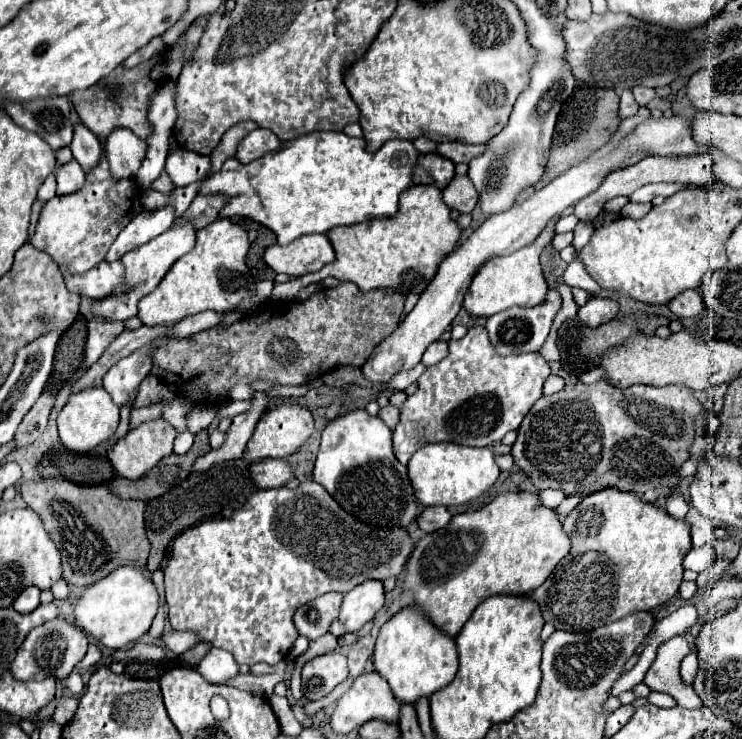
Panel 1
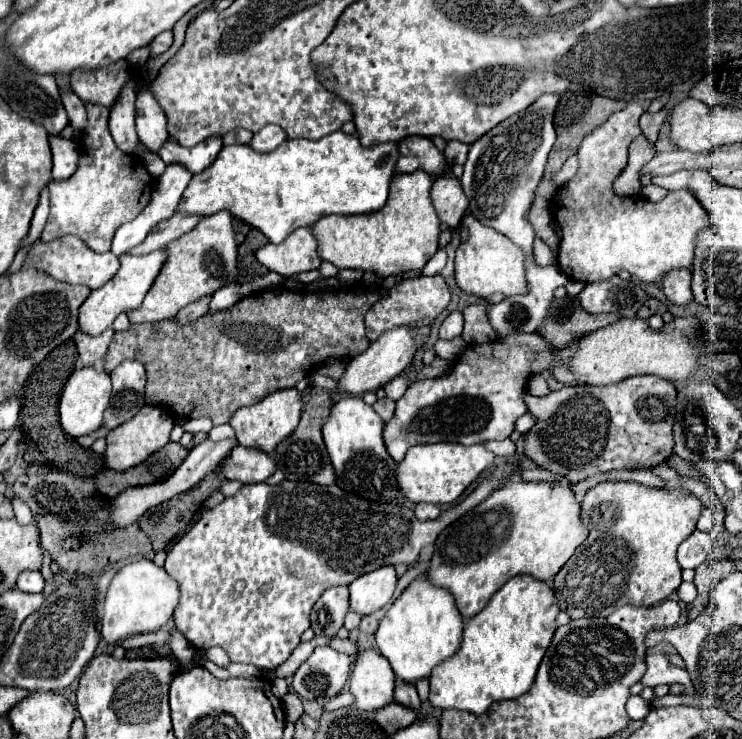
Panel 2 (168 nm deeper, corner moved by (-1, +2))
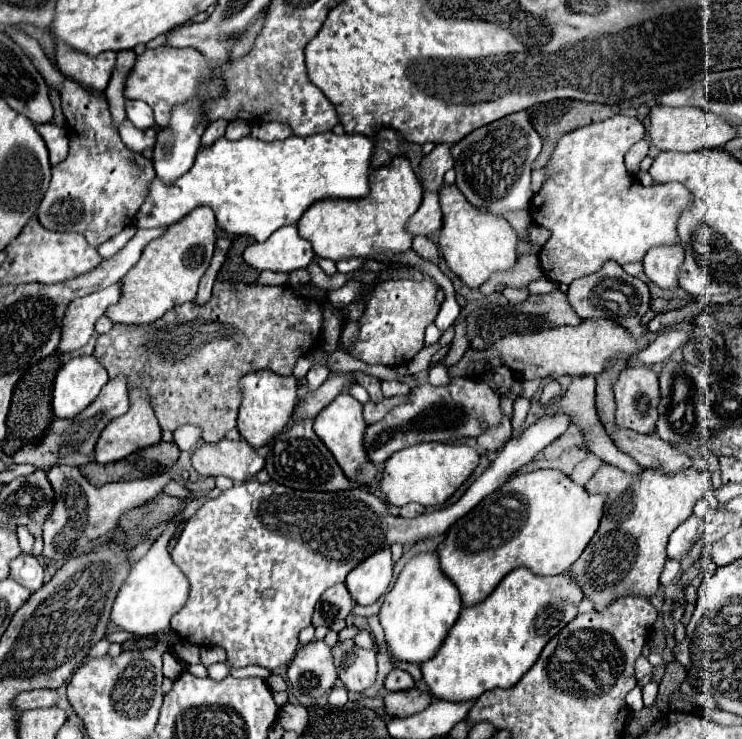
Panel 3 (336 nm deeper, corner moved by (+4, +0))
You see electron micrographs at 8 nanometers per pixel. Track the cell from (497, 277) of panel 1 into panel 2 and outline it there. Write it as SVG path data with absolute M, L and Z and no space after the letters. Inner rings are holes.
M466 214L462 218L462 226L468 230L468 238L456 250L456 282L458 282L458 286L464 292L476 294L480 298L488 298L496 292L502 292L506 296L524 294L526 292L524 252L520 252L504 234L480 224L470 214Z

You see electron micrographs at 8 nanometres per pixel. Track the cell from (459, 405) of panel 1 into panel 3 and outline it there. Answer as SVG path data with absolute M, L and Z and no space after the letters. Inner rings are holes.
M477 376L477 378L451 378L451 382L447 386L433 386L429 382L421 382L407 394L407 400L403 404L395 406L383 420L379 420L377 424L371 424L367 428L365 450L375 464L383 464L397 450L415 446L419 442L457 442L461 438L477 438L479 434L501 424L503 412L501 412L499 404L501 404L501 396L481 376Z

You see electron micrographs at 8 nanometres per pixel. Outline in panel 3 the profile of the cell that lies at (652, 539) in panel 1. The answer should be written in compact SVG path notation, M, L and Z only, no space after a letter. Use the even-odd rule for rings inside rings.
M601 464L585 490L605 494L605 512L599 530L567 574L579 584L585 598L595 604L595 610L603 610L613 600L631 594L651 600L661 586L659 576L667 560L667 540L675 526L693 514L695 502L711 490L711 474L689 468L675 476L665 476L661 470L647 468L639 476L631 476L615 466Z

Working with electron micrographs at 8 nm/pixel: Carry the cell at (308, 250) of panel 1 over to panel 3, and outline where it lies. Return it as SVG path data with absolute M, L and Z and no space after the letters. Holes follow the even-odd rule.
M283 226L275 230L263 244L251 244L243 252L243 260L255 270L293 272L307 268L313 260L311 244L299 236L297 226Z

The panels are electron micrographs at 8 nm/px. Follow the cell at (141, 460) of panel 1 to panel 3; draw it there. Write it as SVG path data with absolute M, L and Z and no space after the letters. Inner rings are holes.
M131 390L131 410L107 424L101 438L97 440L93 456L95 456L95 462L99 462L99 464L113 464L113 462L127 458L131 452L137 452L141 448L157 444L159 440L161 440L161 428L159 428L155 414L153 414L151 404L149 404L147 392L145 390Z

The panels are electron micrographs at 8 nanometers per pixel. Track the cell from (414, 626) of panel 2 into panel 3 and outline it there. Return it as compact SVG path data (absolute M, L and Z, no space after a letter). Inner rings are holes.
M419 554L407 562L379 612L389 652L399 662L423 664L431 660L461 612L461 598L455 584L443 576L437 554Z

